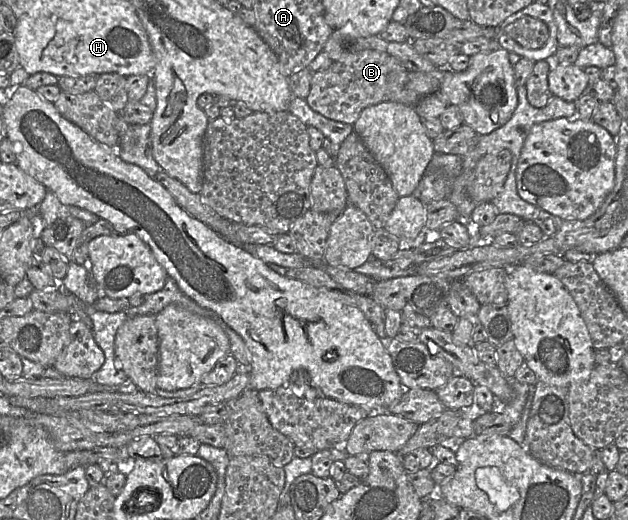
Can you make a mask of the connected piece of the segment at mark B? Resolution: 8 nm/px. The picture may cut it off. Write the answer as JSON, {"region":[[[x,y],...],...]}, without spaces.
{"region":[[[364,50],[345,61],[333,62],[326,70],[312,73],[306,102],[322,116],[353,126],[364,109],[388,102],[395,92],[400,92],[407,83],[408,75],[409,71],[388,53]]]}

